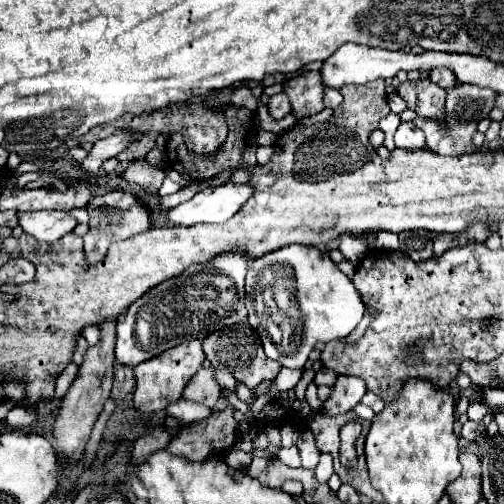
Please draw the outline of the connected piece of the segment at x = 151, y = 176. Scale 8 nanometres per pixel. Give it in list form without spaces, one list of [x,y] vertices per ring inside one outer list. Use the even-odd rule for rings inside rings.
[[[144,159],[130,163],[130,167],[124,171],[124,179],[130,185],[138,185],[142,187],[148,195],[156,195],[162,181],[164,181],[164,171],[150,167]]]

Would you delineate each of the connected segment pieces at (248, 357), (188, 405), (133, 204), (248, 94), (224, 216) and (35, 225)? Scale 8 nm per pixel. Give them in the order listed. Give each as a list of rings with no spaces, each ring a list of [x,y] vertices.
[[[242,323],[230,325],[228,329],[220,329],[220,331],[212,333],[204,341],[204,353],[206,353],[206,359],[214,367],[230,371],[234,375],[234,379],[244,383],[248,389],[254,389],[262,379],[276,379],[276,375],[282,369],[280,363],[276,363],[264,355],[264,349],[262,349],[260,339],[254,333],[254,329],[248,325],[242,325]]]
[[[174,401],[172,405],[166,407],[166,415],[168,417],[174,417],[178,421],[184,421],[184,423],[190,423],[190,421],[200,421],[204,417],[210,417],[212,415],[212,409],[204,407],[204,405],[194,405],[192,401]]]
[[[118,189],[118,191],[110,191],[106,195],[98,195],[88,203],[88,213],[90,213],[90,233],[84,237],[84,251],[86,251],[86,263],[94,265],[98,261],[104,259],[108,247],[114,241],[120,241],[124,237],[132,237],[136,233],[142,233],[146,229],[152,227],[150,217],[146,207],[128,191]]]
[[[242,85],[242,87],[236,87],[232,91],[230,105],[234,105],[234,107],[246,107],[246,109],[250,109],[254,113],[256,111],[256,97],[252,95],[252,91],[248,87]]]
[[[218,185],[206,187],[204,191],[196,193],[190,201],[172,207],[164,213],[164,217],[172,225],[196,225],[196,223],[224,223],[228,221],[252,195],[250,185]]]
[[[32,211],[32,213],[18,213],[20,227],[36,237],[38,241],[52,243],[62,239],[64,235],[72,233],[78,221],[64,211]]]

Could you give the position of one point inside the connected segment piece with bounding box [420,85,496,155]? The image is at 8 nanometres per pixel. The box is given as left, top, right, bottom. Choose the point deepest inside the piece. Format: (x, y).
(467, 104)

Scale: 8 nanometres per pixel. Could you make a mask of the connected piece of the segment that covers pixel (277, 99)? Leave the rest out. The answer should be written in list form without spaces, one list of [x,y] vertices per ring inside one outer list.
[[[278,93],[278,95],[272,95],[270,101],[268,101],[268,111],[274,119],[282,119],[290,113],[290,101],[288,101],[288,95],[286,93]]]

